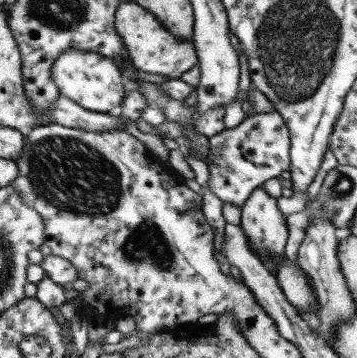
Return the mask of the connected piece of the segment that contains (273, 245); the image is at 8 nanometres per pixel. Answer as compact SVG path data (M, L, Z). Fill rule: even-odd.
M257 187L249 201L241 208L241 226L248 236L248 244L253 252L261 258L265 267L275 274L279 272L279 261L285 255L289 229L283 213L277 207L277 197L271 197L263 187Z

